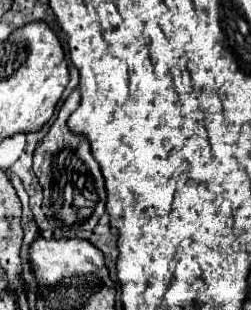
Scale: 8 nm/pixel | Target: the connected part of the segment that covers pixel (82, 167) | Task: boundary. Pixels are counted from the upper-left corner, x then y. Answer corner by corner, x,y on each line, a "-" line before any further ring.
74,89
72,95
64,101
62,109
58,111
58,117
52,123
48,135
34,151
34,173
44,193
42,211
48,223
54,229
60,229
64,233
92,231
98,225
100,217
104,215
104,203
106,203
104,177
102,177
100,165
92,157
88,139
74,135
66,125
68,117
78,109
78,105
80,105
80,91

